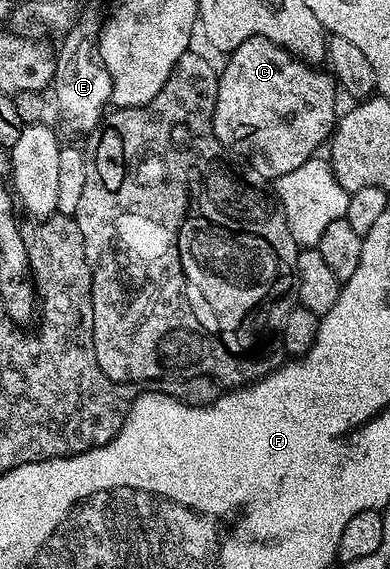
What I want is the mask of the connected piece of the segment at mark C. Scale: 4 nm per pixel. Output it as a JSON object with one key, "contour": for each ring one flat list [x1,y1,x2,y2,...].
{"contour":[[253,36,244,42,240,42,240,46,236,46,234,51,225,57,226,65,220,68,218,77,218,93,216,94,216,106,214,107,214,133,218,139,219,145,223,149,226,148,230,152,235,152,238,156,247,156,250,164,263,176,267,182,273,182,279,176,288,174,288,170,296,170,296,166,304,166,304,162,308,162,317,152,318,147,325,145,329,141,336,123,336,111,334,112,334,88,336,89,336,81,329,71,319,70,317,67,305,64,302,60,292,52,273,44,268,38,263,36]]}

